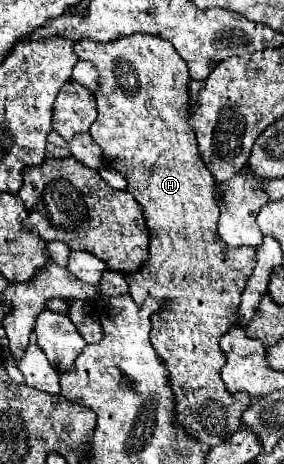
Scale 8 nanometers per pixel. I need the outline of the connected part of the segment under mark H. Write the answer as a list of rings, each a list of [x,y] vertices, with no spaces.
[[[134,34],[134,36],[128,36],[128,38],[122,38],[122,40],[114,40],[110,44],[98,44],[94,40],[80,40],[78,42],[78,58],[80,60],[88,60],[92,62],[96,68],[98,68],[98,74],[100,74],[100,88],[96,92],[96,102],[98,102],[98,118],[96,122],[90,126],[90,134],[94,138],[94,142],[102,148],[102,156],[106,160],[106,164],[114,170],[118,170],[126,180],[128,180],[128,186],[126,190],[134,196],[134,200],[142,206],[144,210],[144,218],[146,218],[146,226],[150,230],[150,258],[142,264],[142,268],[138,272],[132,272],[132,274],[126,274],[126,280],[130,284],[130,296],[140,304],[144,302],[146,298],[152,298],[156,302],[164,302],[164,308],[152,316],[152,332],[150,332],[150,340],[152,340],[152,346],[156,350],[156,354],[160,354],[160,358],[164,360],[168,372],[170,372],[170,382],[172,382],[172,390],[174,390],[174,396],[176,396],[176,410],[178,410],[178,420],[182,420],[184,428],[188,430],[190,436],[194,436],[194,440],[202,442],[202,444],[208,444],[208,446],[216,446],[216,444],[222,444],[226,442],[242,424],[242,412],[250,406],[250,396],[246,394],[230,394],[226,390],[226,386],[222,384],[222,378],[220,378],[220,370],[222,370],[222,364],[226,362],[226,358],[222,356],[222,350],[220,350],[220,336],[226,334],[236,322],[238,322],[238,306],[240,306],[240,296],[242,296],[242,290],[246,286],[246,280],[250,276],[250,268],[254,268],[254,250],[252,248],[230,248],[224,240],[220,240],[218,232],[216,232],[216,224],[218,224],[218,216],[220,216],[220,210],[218,210],[218,204],[214,200],[214,188],[216,188],[216,182],[214,182],[214,176],[210,174],[210,170],[206,168],[206,164],[202,162],[202,156],[200,156],[200,150],[198,150],[198,142],[196,142],[196,136],[192,132],[192,126],[188,124],[188,118],[190,118],[190,96],[188,96],[188,82],[190,82],[190,76],[188,76],[188,66],[186,62],[178,56],[178,52],[174,52],[174,46],[162,38],[156,38],[156,36],[146,36],[146,34]]]

